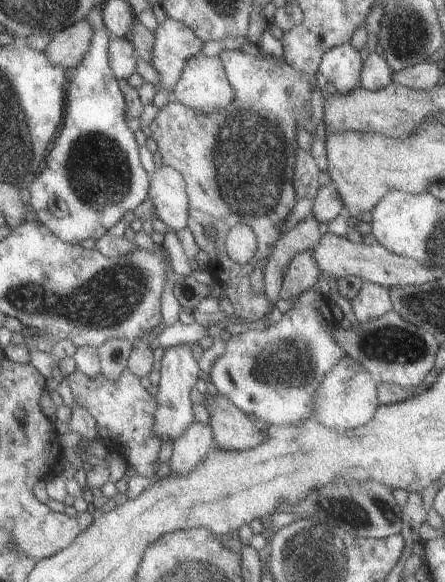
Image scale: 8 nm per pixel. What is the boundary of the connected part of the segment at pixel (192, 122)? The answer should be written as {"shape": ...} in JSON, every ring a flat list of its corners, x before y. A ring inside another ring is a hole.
{"shape":[[225,49,221,53,234,88,235,98,228,107,216,113,204,113,172,99,161,108,159,116,151,126,153,138,158,143,164,164,180,170,186,176,192,204,190,227,195,232,200,247,210,255,207,271,221,282,234,286,235,289,229,291,228,296,234,302,239,314,249,322,261,321,270,314,273,307,270,296,265,291,254,293,248,287,251,286,252,274,257,267,266,270,274,248,284,234,284,226,299,202,300,196,294,181,300,148,297,128,304,125,304,120,313,116,314,102,311,73,293,68,285,56,265,55,262,52,260,54,251,55,241,49],[241,223,253,227,260,244,255,260,248,265,233,260,226,243,231,229]]}

